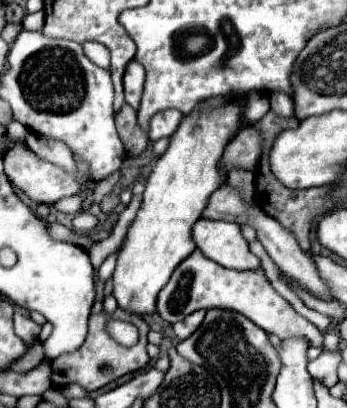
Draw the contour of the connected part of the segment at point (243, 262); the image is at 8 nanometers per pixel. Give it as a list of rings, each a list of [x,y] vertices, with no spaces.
[[[201,218],[195,222],[191,236],[197,250],[219,266],[241,272],[261,268],[261,260],[249,250],[247,240],[239,230],[239,224]]]

